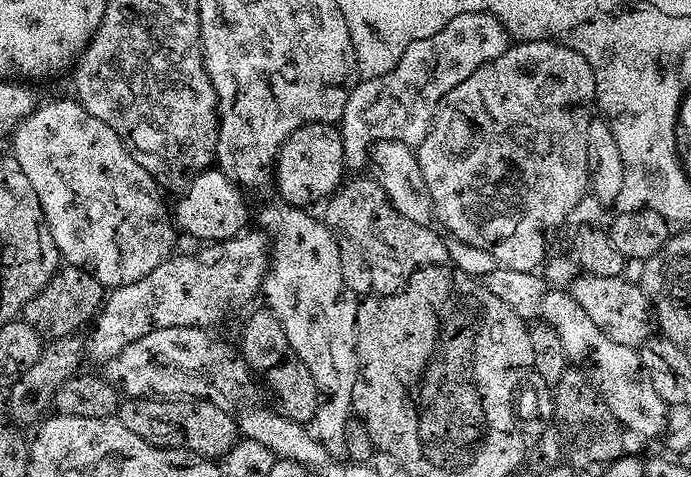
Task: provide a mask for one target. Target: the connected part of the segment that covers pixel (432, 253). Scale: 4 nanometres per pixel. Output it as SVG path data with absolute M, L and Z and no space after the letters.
M375 178L367 179L352 181L349 179L341 183L323 205L325 208L322 219L329 230L336 235L342 258L342 278L346 286L350 286L352 292L364 296L385 296L398 291L408 281L410 274L414 274L419 268L425 268L431 264L449 263L448 240L435 227L410 222L410 218L398 214L386 190L382 190L382 186Z

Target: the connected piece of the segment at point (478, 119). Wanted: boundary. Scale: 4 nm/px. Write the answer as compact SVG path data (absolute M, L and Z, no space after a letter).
M526 40L513 43L501 56L486 62L478 70L474 70L474 74L470 74L466 82L454 86L454 90L446 94L426 138L415 149L418 166L422 166L422 178L426 178L426 186L430 186L430 198L434 202L439 227L453 240L460 240L470 246L478 246L478 250L486 250L486 254L494 254L494 258L498 258L502 266L510 266L510 270L536 272L549 255L547 254L548 235L555 228L563 226L564 219L579 206L584 191L586 193L589 191L586 130L590 130L595 108L596 83L594 82L594 70L590 70L590 62L586 62L586 58L582 58L578 50L568 48L564 44L557 44L554 40Z

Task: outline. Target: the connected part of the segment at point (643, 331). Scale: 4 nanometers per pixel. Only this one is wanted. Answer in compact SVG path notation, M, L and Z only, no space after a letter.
M577 275L570 284L572 296L594 318L598 330L602 330L614 342L622 342L622 346L639 349L648 341L654 332L654 309L648 296L639 283L628 281L624 276L590 276Z

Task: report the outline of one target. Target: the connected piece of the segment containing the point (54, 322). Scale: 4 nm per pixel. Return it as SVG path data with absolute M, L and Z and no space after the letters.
M61 267L52 275L52 280L30 302L26 302L22 318L41 337L57 340L81 331L80 327L91 325L106 299L106 289L90 274L80 268Z

